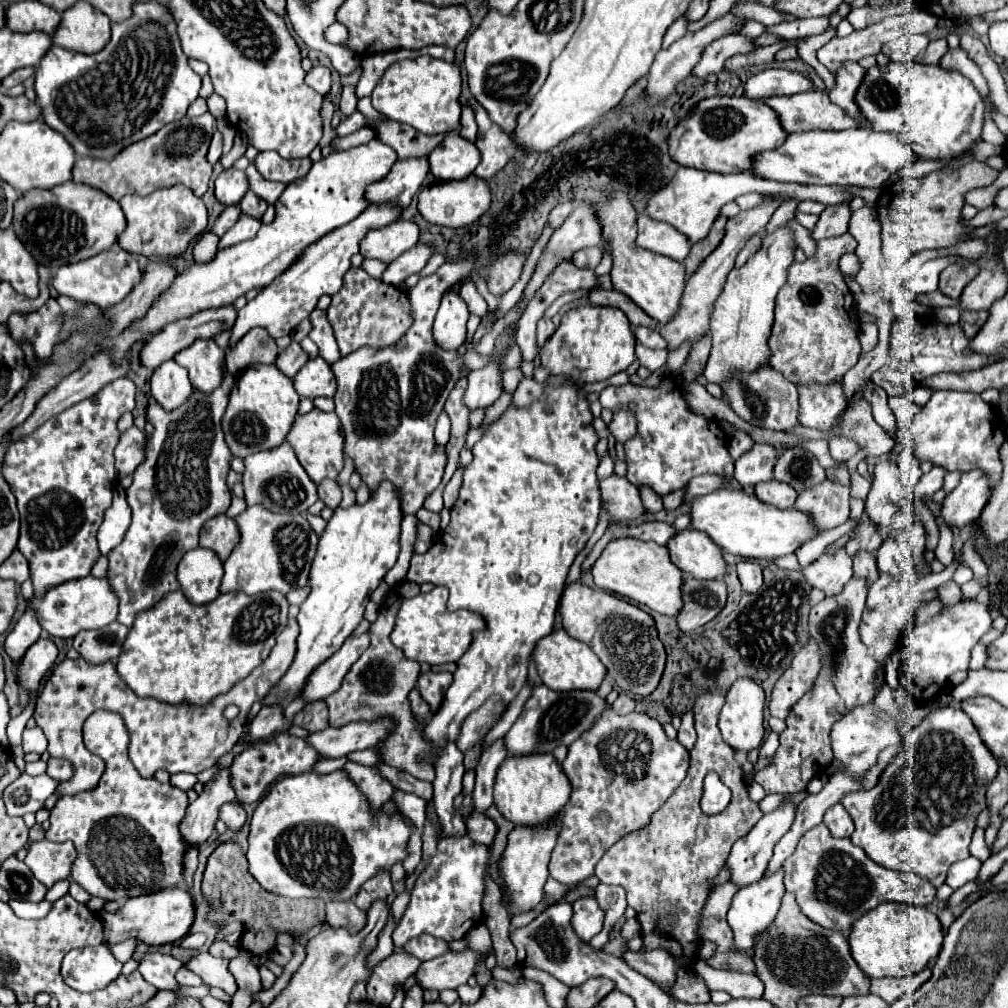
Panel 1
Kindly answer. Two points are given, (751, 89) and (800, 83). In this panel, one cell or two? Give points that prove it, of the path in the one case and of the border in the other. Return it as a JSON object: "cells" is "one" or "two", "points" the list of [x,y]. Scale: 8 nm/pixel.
{"cells":"one","points":[[776,91]]}

